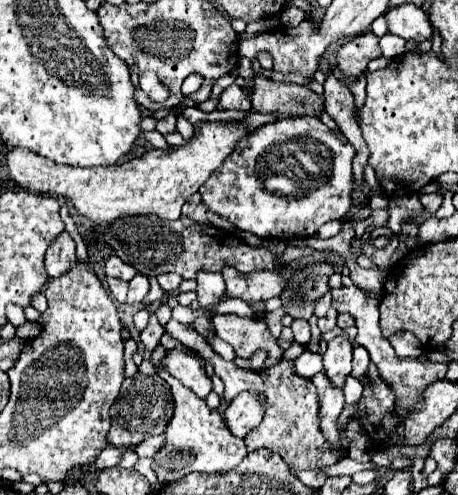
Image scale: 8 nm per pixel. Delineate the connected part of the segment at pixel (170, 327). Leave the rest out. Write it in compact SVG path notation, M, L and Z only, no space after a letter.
M171 319L165 325L165 331L173 339L177 339L183 347L195 351L201 359L211 361L211 365L215 367L215 375L225 383L223 399L227 403L231 403L241 391L253 391L253 393L257 391L267 397L267 411L265 411L261 425L255 427L253 431L249 431L243 439L249 451L265 447L273 453L279 453L293 471L319 469L323 465L333 465L343 457L343 455L339 455L339 451L331 449L329 443L325 441L325 437L321 435L319 417L317 417L317 409L319 409L317 391L309 379L303 379L293 373L293 361L281 361L279 365L265 369L265 371L249 371L249 369L237 367L235 363L225 361L219 353L213 351L209 341L203 335L199 335L191 325L183 325L183 323Z

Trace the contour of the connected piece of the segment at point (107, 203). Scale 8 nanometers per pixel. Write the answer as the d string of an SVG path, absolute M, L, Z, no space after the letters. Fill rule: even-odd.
M207 121L201 127L201 135L191 137L187 145L153 149L125 163L107 165L107 167L89 167L89 169L59 165L33 151L25 151L23 147L17 147L13 151L3 151L1 157L9 169L11 179L19 187L37 195L67 197L83 217L95 223L109 225L117 219L137 217L137 215L179 219L183 203L225 161L225 157L235 149L241 137L245 137L243 123L225 125L225 123Z

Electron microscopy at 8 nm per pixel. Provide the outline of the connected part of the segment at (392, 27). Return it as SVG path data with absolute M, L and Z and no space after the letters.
M405 3L385 11L385 19L387 19L389 31L403 39L417 39L421 43L425 39L431 39L433 35L427 15L423 13L421 7L413 3Z

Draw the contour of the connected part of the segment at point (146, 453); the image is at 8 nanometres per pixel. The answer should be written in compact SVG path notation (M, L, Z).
M159 435L159 437L151 437L151 439L143 441L143 443L139 443L135 453L137 453L139 457L153 457L153 455L159 453L163 447L165 447L165 435Z

